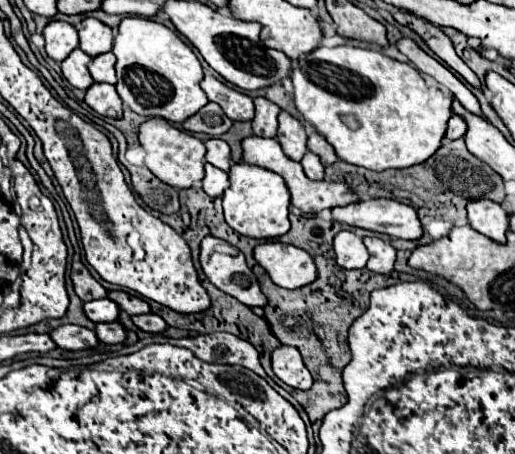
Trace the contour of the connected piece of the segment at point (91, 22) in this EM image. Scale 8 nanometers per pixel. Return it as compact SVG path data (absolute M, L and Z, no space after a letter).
M84 18L80 24L80 30L78 30L78 36L80 36L80 48L96 58L104 52L110 52L112 50L112 30L102 24L100 20L96 18Z

